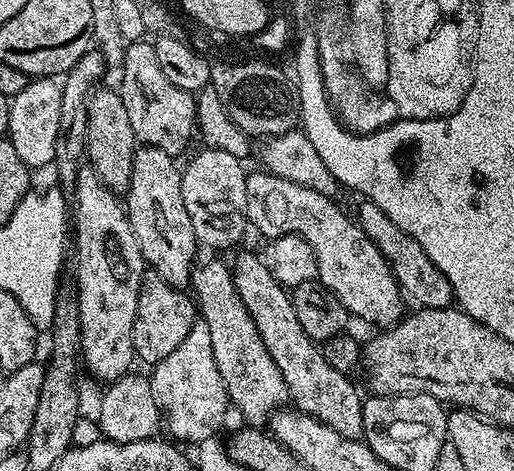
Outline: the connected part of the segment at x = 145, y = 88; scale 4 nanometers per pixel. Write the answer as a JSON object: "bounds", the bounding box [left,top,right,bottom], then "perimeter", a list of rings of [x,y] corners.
{"bounds":[117,39,197,156],"perimeter":[[[147,39],[127,45],[120,72],[121,85],[117,90],[125,103],[138,142],[159,148],[171,156],[180,156],[197,129],[194,94],[178,88],[166,77],[158,64],[155,46]]]}

